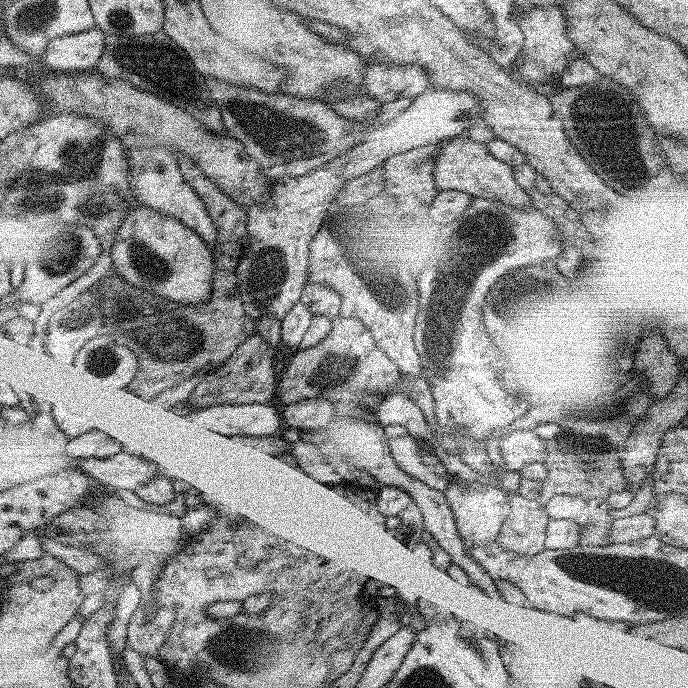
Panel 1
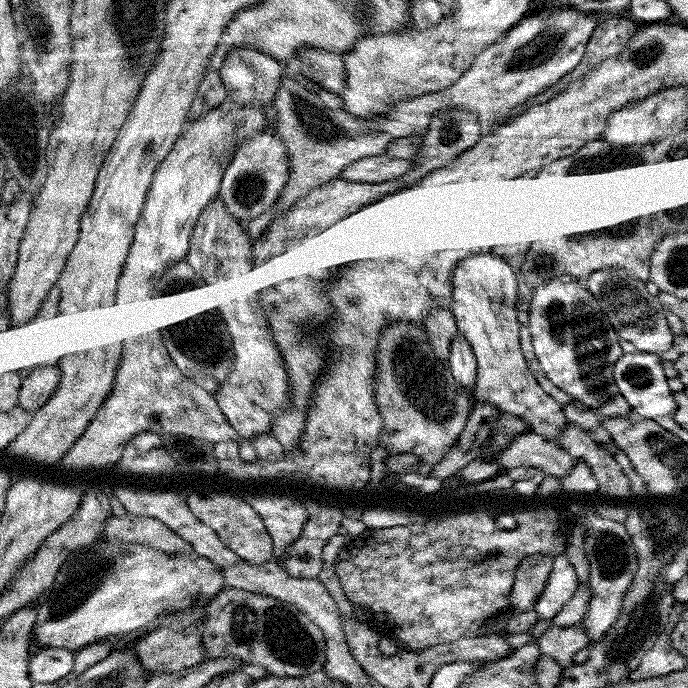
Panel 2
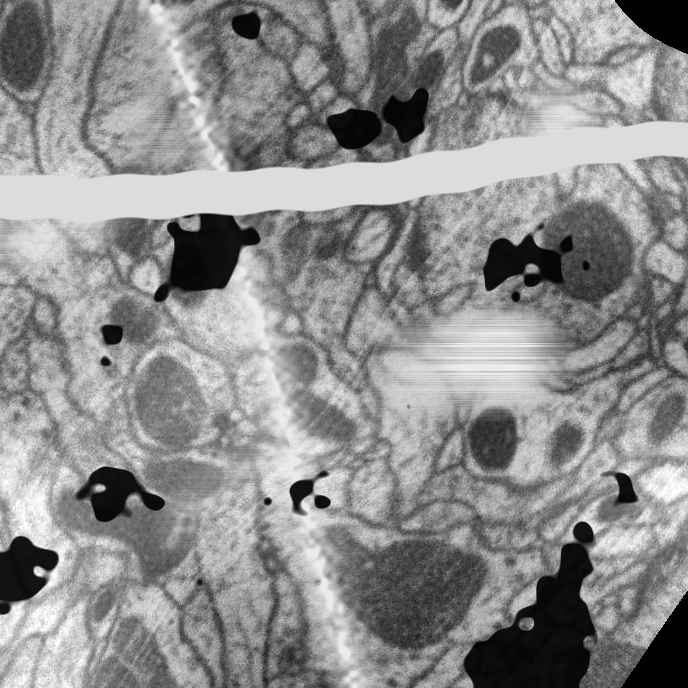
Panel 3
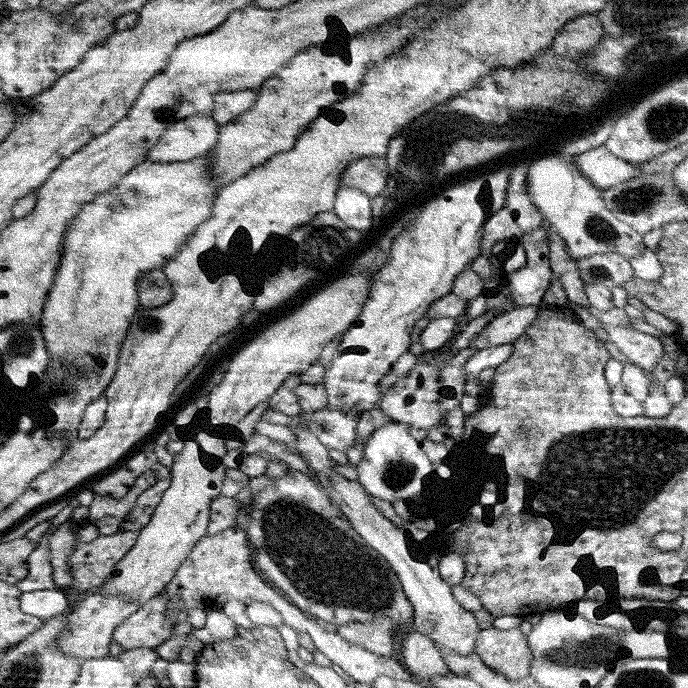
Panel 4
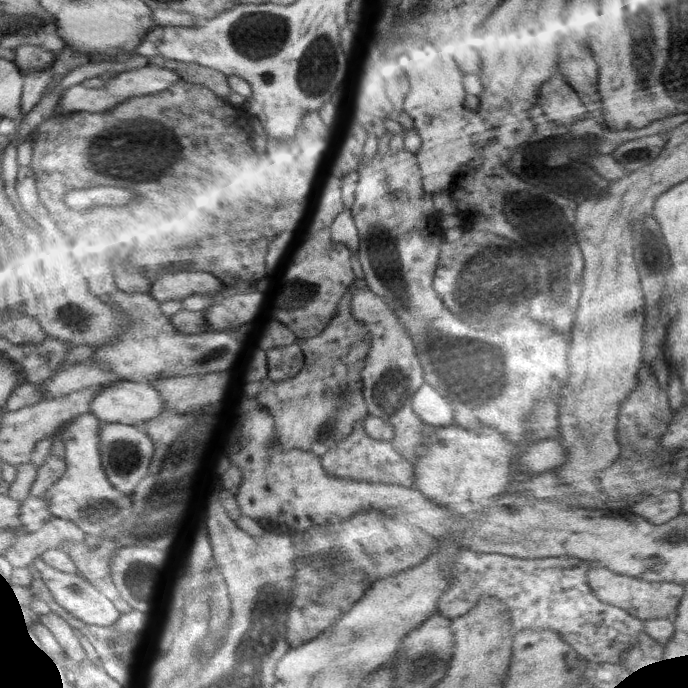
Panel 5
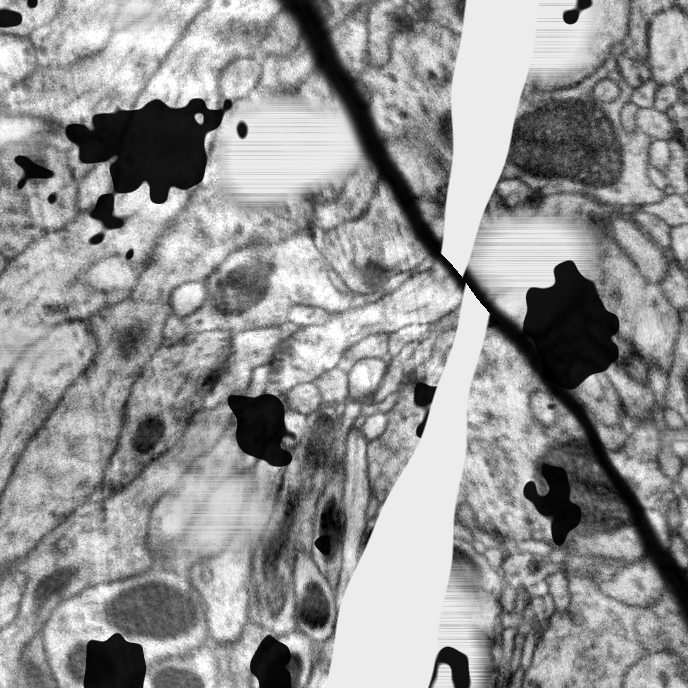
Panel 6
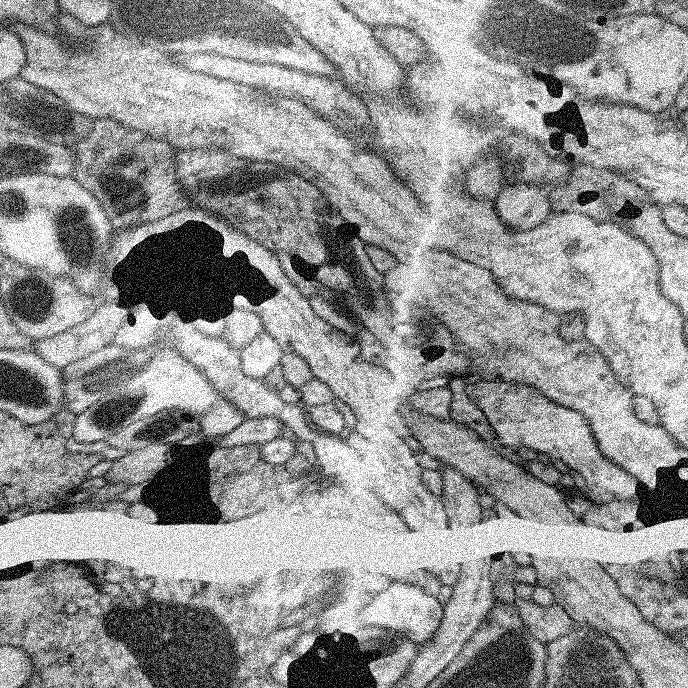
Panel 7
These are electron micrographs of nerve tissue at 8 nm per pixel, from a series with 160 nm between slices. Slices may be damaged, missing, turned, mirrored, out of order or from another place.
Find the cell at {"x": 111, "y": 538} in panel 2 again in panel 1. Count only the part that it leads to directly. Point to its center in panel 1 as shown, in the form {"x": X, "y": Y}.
{"x": 637, "y": 527}

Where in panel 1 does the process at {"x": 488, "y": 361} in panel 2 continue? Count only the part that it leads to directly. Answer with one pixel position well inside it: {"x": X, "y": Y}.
{"x": 272, "y": 274}

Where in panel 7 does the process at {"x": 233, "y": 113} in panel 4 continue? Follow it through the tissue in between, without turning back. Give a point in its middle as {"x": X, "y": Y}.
{"x": 485, "y": 179}

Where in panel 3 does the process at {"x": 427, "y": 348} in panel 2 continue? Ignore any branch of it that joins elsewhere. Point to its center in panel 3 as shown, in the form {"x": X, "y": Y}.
{"x": 326, "y": 290}

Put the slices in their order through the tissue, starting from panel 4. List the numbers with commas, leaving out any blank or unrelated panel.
4, 7, 6, 3, 5, 1, 2

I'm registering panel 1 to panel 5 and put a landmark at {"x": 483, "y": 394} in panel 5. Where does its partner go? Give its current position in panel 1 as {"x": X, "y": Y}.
{"x": 499, "y": 211}

